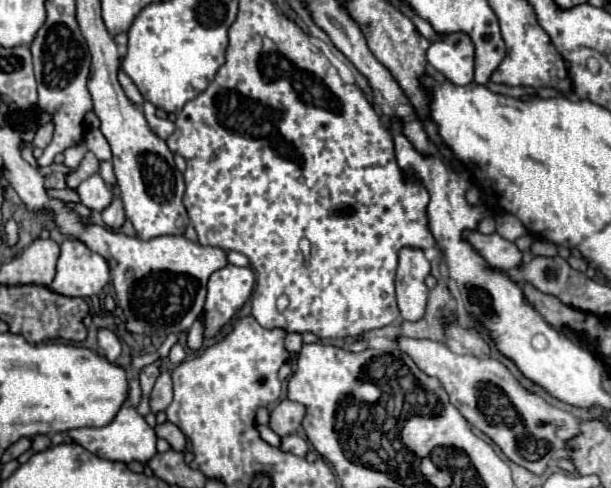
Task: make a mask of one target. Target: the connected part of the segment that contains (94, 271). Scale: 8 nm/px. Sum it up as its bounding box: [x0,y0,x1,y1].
[52,239,110,299]

